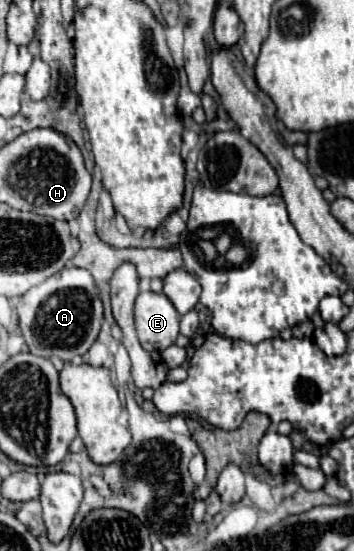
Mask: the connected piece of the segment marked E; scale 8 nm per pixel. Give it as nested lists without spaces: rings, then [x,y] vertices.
[[[139,293],[135,299],[135,327],[143,349],[165,351],[179,335],[179,313],[163,293]]]

